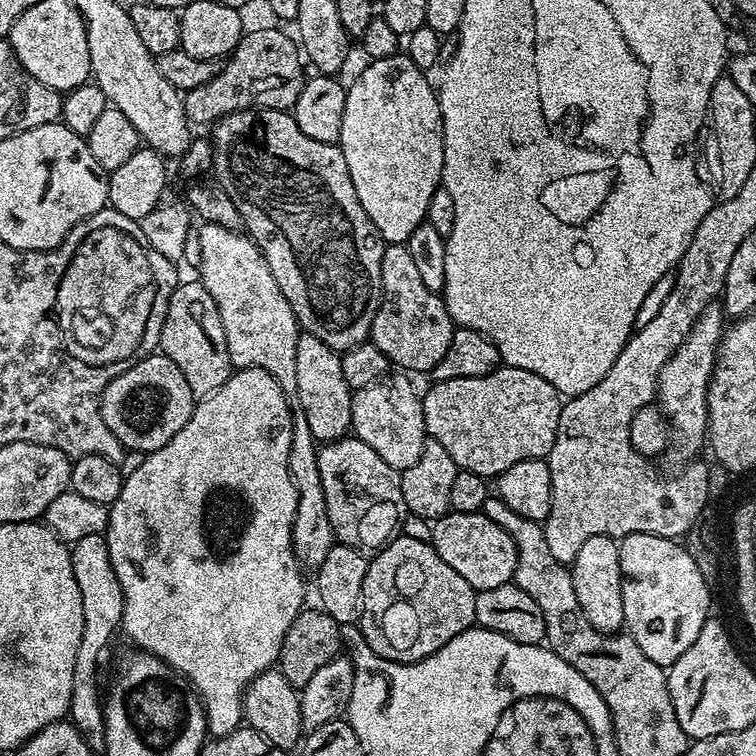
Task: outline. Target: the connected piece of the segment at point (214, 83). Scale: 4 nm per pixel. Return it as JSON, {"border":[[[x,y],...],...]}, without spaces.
{"border":[[[280,28],[245,31],[231,56],[223,61],[219,74],[210,78],[210,82],[183,93],[184,113],[188,115],[189,125],[211,126],[224,116],[247,108],[295,109],[298,94],[304,89],[306,64],[297,41],[289,36]]]}

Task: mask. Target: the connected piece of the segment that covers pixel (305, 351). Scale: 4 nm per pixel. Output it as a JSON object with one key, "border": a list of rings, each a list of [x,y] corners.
{"border":[[[301,331],[298,347],[294,350],[296,391],[295,403],[302,414],[306,414],[306,426],[318,442],[343,440],[352,426],[352,394],[354,389],[342,374],[341,353],[336,352],[326,342],[314,338],[314,334]]]}

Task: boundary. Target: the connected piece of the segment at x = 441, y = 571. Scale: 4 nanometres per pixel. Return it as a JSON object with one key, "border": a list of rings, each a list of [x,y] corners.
{"border":[[[400,534],[368,561],[358,627],[374,654],[390,662],[413,664],[476,624],[476,594],[458,570],[442,562],[431,543]]]}

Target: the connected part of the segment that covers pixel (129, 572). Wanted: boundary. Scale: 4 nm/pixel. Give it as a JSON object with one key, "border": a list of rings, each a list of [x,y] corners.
{"border":[[[261,368],[235,369],[232,376],[222,386],[218,386],[218,390],[203,397],[193,407],[186,426],[182,426],[182,430],[178,430],[178,434],[174,434],[166,446],[145,455],[142,466],[124,478],[122,494],[118,494],[116,501],[108,508],[106,539],[110,562],[114,566],[114,574],[118,574],[124,595],[124,616],[120,620],[120,628],[128,635],[132,646],[166,661],[175,672],[180,672],[188,680],[200,698],[204,716],[208,719],[207,731],[213,737],[225,736],[241,727],[244,720],[244,689],[255,676],[269,671],[277,663],[287,630],[306,608],[305,573],[292,549],[292,523],[298,508],[298,494],[288,469],[293,411],[289,393],[278,386],[269,372]]]}

